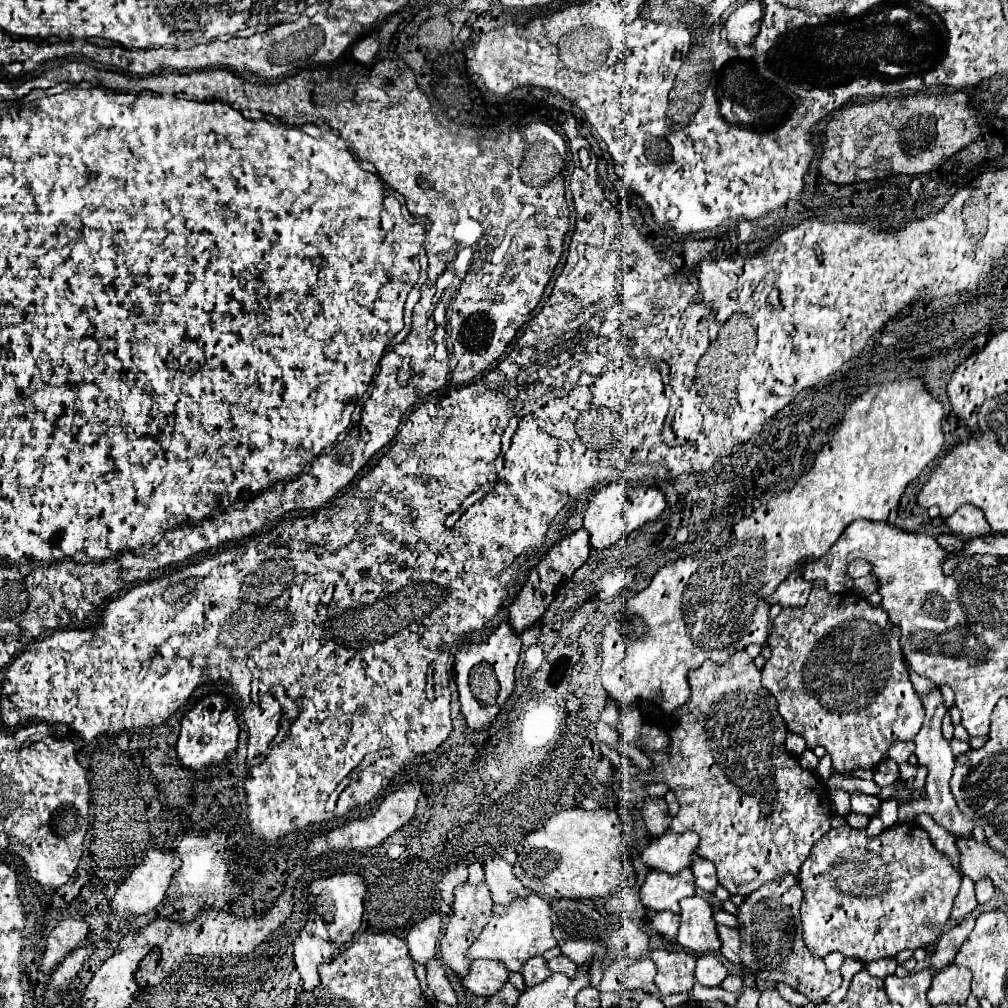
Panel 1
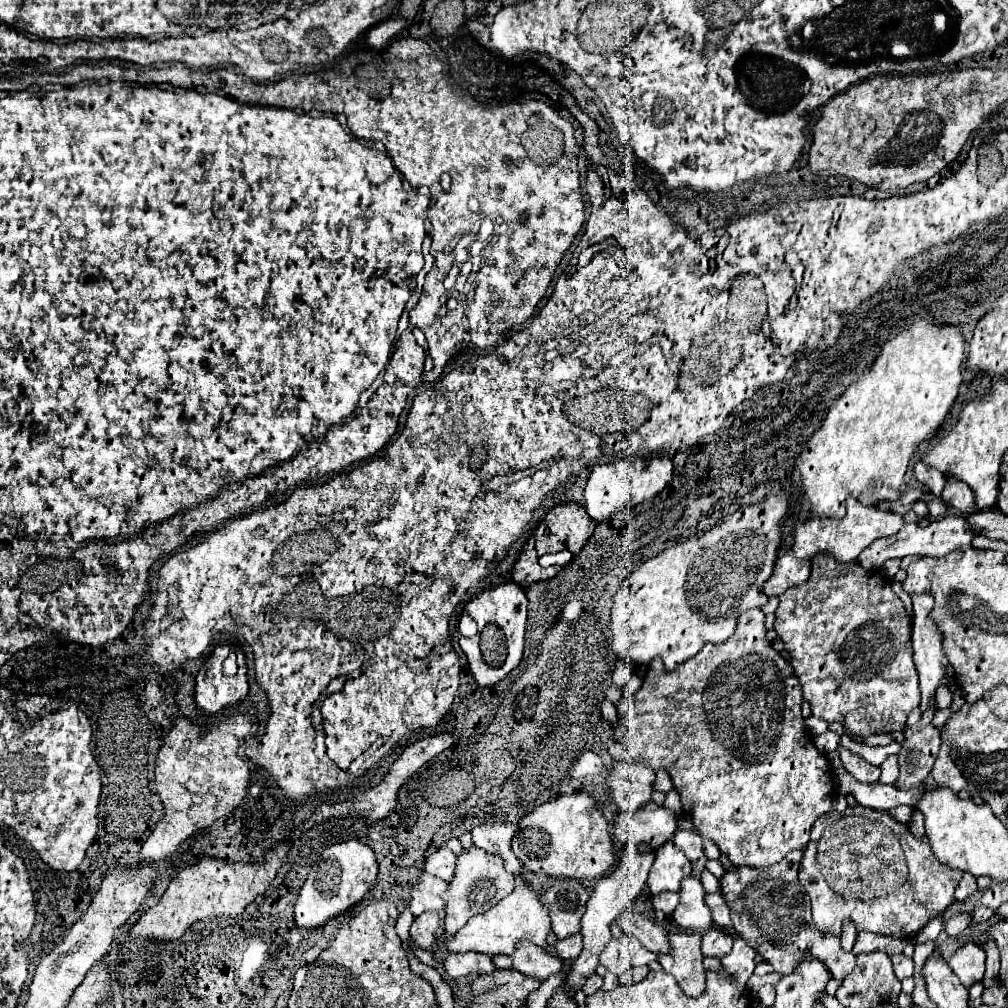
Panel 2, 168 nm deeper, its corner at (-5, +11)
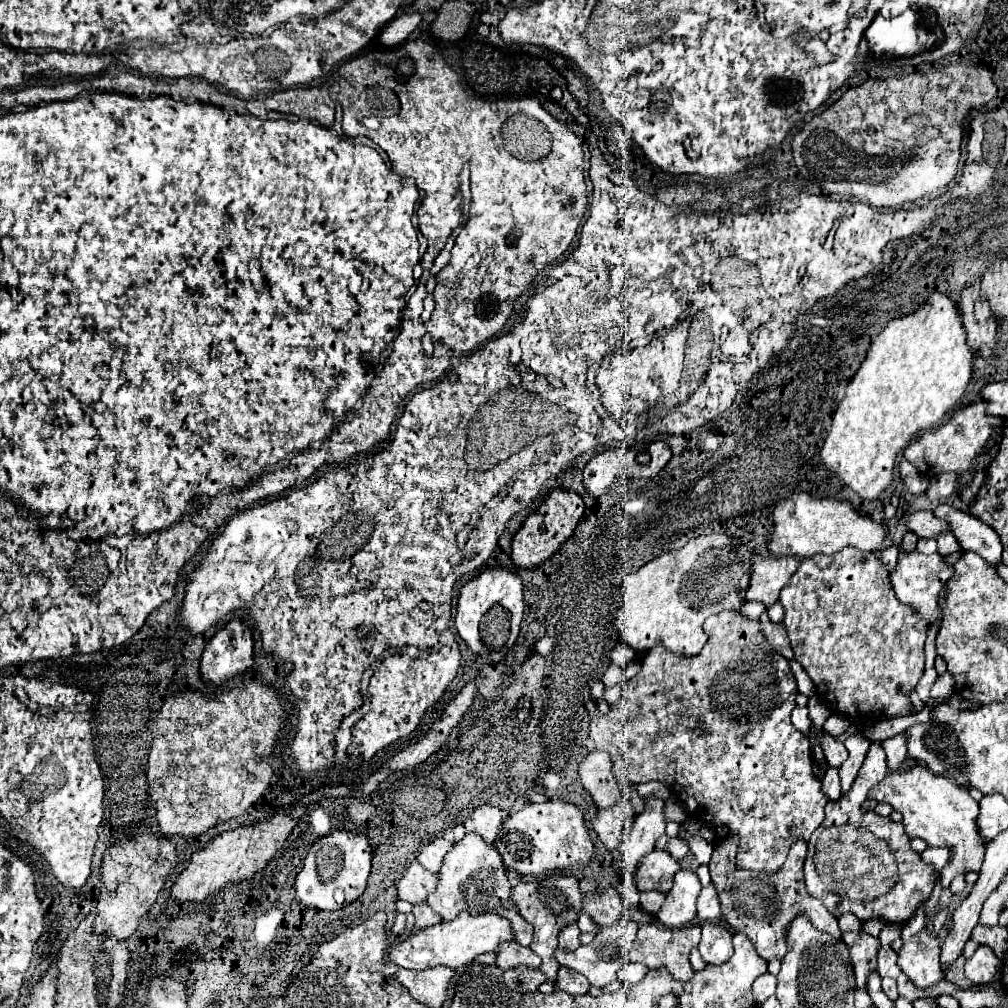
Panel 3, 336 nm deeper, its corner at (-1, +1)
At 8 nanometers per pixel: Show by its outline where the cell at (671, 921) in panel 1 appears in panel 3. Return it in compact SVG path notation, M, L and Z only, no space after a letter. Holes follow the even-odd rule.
M642 891L640 893L640 907L650 915L656 915L664 901L666 901L666 895L662 895L658 891Z

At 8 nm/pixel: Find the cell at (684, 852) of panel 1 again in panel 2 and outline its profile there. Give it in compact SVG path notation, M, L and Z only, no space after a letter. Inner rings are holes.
M654 801L644 803L636 811L620 811L614 819L614 835L624 845L648 843L658 847L670 841L676 829L674 813Z

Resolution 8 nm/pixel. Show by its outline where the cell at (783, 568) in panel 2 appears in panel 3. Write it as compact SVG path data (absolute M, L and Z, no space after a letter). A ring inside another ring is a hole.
M770 557L754 563L746 599L772 607L778 601L782 587L790 581L796 569L798 561L794 557Z

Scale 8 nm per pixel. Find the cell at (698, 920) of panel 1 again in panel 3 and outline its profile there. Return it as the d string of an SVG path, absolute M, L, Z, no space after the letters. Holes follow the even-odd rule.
M680 869L674 875L674 887L666 895L666 903L658 911L658 919L668 927L684 927L696 921L696 899L702 889L696 873Z

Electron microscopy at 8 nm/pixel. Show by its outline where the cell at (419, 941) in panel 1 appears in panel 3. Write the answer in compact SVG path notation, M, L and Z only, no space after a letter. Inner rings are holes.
M418 861L408 867L408 871L398 881L398 899L408 901L412 905L424 903L436 885L436 877L420 867Z

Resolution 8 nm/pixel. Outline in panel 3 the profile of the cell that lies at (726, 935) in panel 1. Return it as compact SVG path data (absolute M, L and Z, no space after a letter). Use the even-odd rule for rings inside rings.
M714 885L704 887L698 897L698 921L700 923L718 923L722 921L722 911L718 903L718 895L714 893Z

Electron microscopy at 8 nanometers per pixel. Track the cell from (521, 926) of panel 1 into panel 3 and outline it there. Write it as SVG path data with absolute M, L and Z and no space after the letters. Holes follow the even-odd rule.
M460 913L454 921L442 921L434 927L412 933L410 937L402 937L394 941L388 951L390 963L404 969L430 969L436 965L446 965L452 969L468 967L480 953L498 953L500 943L514 941L514 931L510 921L500 913L484 913L484 915L468 915Z

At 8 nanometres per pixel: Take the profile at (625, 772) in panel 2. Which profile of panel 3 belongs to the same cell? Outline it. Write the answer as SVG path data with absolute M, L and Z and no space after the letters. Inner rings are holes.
M594 749L592 753L588 753L586 759L580 763L578 773L584 789L592 795L594 803L600 809L612 807L624 799L614 775L614 765L606 751Z

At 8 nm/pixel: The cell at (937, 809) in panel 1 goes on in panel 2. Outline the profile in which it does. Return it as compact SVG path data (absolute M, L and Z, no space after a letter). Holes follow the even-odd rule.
M930 591L926 593L918 593L912 595L912 609L914 609L914 625L912 625L912 645L914 645L914 663L920 675L920 689L922 689L922 701L920 707L922 711L928 707L928 703L934 699L936 695L936 687L940 685L942 677L946 675L946 667L948 667L948 657L942 649L942 633L938 631L936 621L930 619L930 611L934 607L934 595Z

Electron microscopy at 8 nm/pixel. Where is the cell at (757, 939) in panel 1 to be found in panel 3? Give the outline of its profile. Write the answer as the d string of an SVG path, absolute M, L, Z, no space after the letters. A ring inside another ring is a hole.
M728 837L722 841L708 863L712 883L716 887L716 893L720 897L722 915L730 929L744 933L752 943L758 955L766 959L768 963L772 959L782 961L786 957L786 923L794 919L794 915L808 915L812 927L816 931L828 931L834 939L842 939L842 933L838 929L838 921L824 909L824 905L810 897L804 885L804 857L806 857L806 843L796 843L792 851L788 853L786 863L782 865L782 871L778 873L756 873L756 871L742 871L736 869L734 857L736 857L736 837Z

